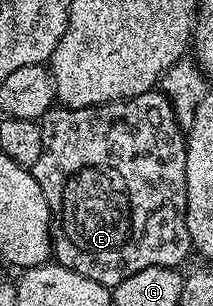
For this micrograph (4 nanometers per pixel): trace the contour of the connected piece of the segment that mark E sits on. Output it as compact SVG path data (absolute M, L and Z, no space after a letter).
M155 88L135 98L126 98L123 102L106 102L102 106L85 106L84 108L51 108L40 119L42 128L42 151L40 160L32 168L35 180L44 192L44 200L48 200L50 209L50 244L53 261L64 268L72 268L72 272L80 272L80 276L88 276L88 280L96 280L96 284L116 287L120 280L128 280L135 272L153 266L181 267L181 262L192 254L188 224L186 223L186 205L188 204L188 188L186 187L186 134L174 115L172 104L161 89Z

